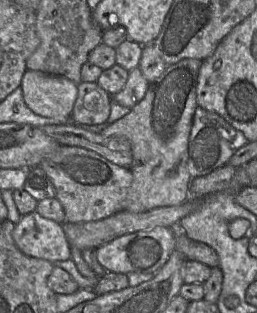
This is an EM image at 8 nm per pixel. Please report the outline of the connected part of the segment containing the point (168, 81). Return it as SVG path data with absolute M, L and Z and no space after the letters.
M185 58L167 65L164 72L150 82L144 98L130 109L127 115L100 131L102 136L123 136L131 145L133 162L129 168L133 181L129 188L124 211L145 212L157 207L180 205L191 199L188 171L188 141L197 104L197 83L202 60Z

